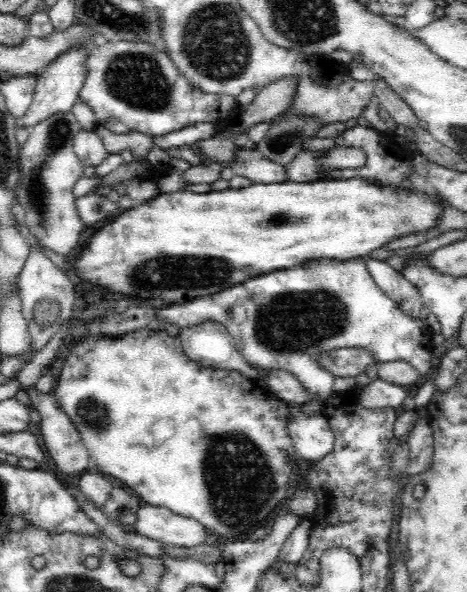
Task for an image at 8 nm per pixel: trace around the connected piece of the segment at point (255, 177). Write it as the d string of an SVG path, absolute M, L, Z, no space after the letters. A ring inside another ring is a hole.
M241 147L235 149L231 165L215 162L211 157L198 153L201 166L212 167L219 165L221 170L231 169L233 176L245 177L254 184L269 184L285 182L285 167L266 159L259 150L247 150Z

